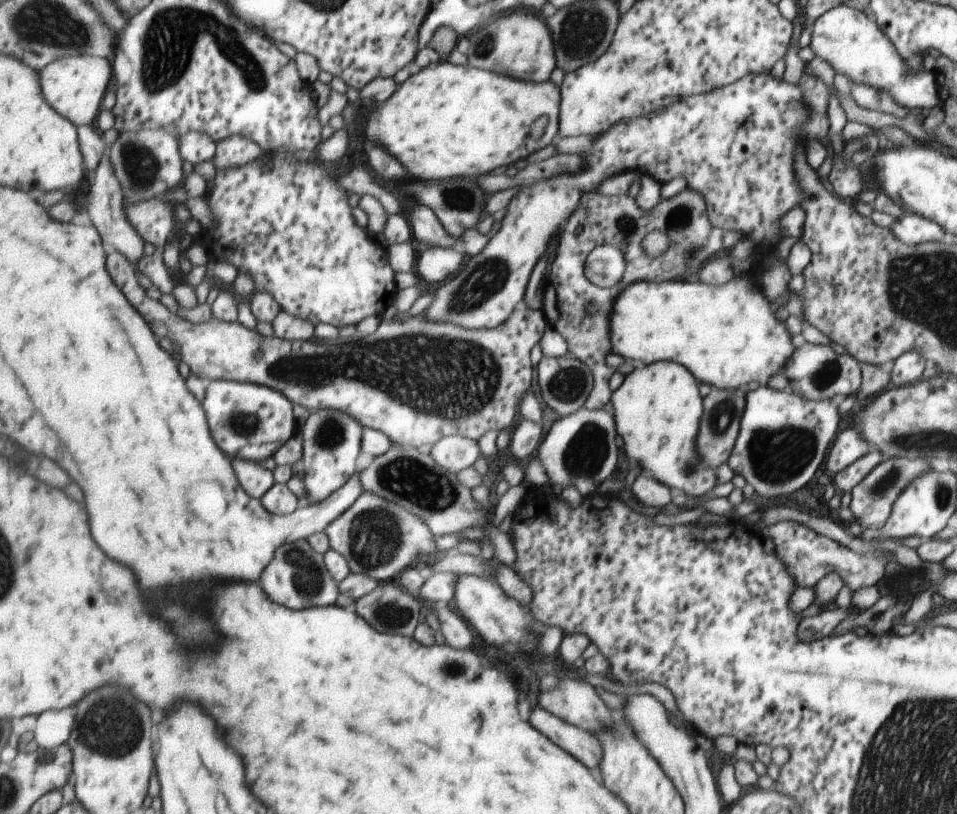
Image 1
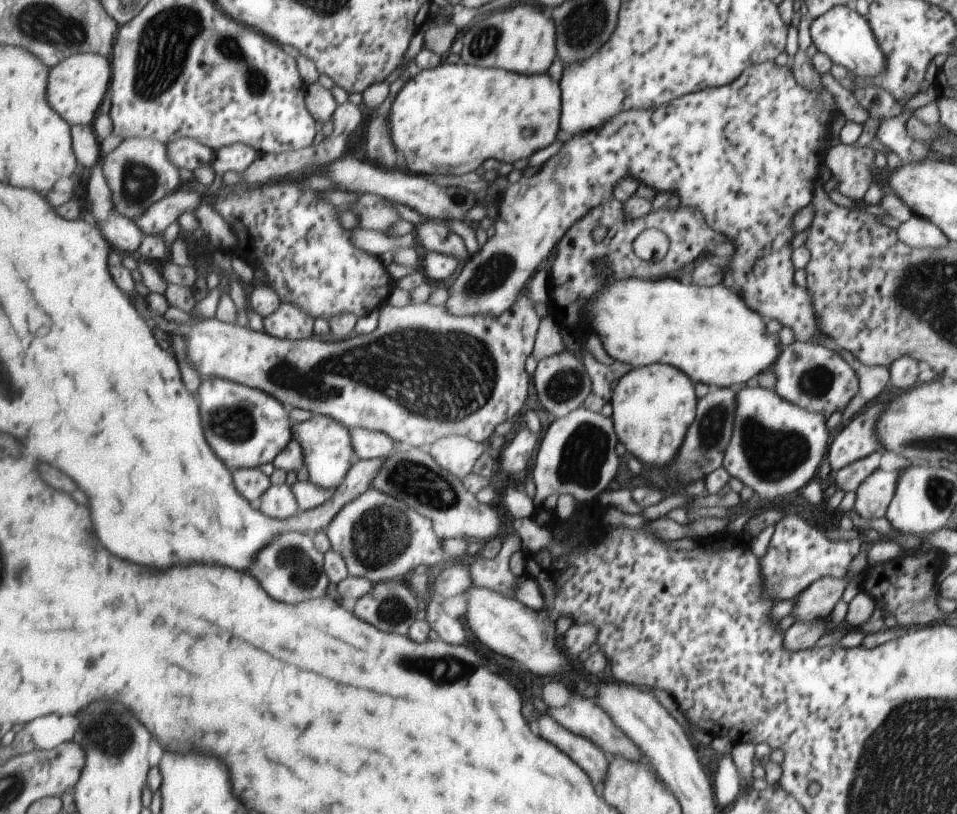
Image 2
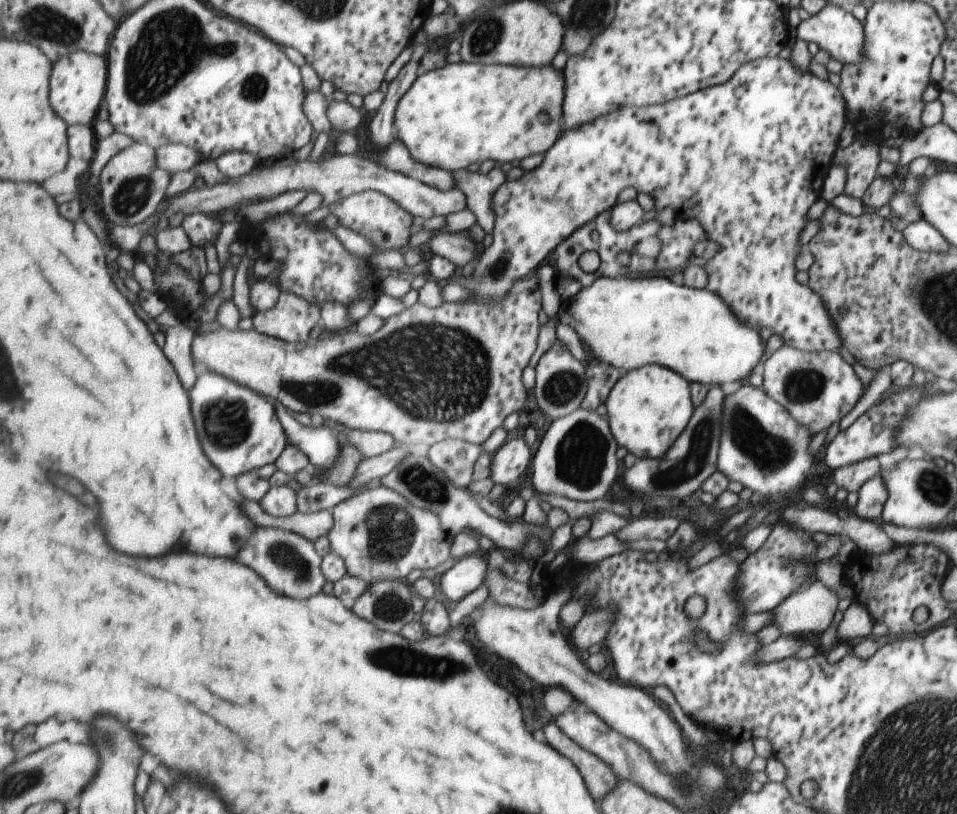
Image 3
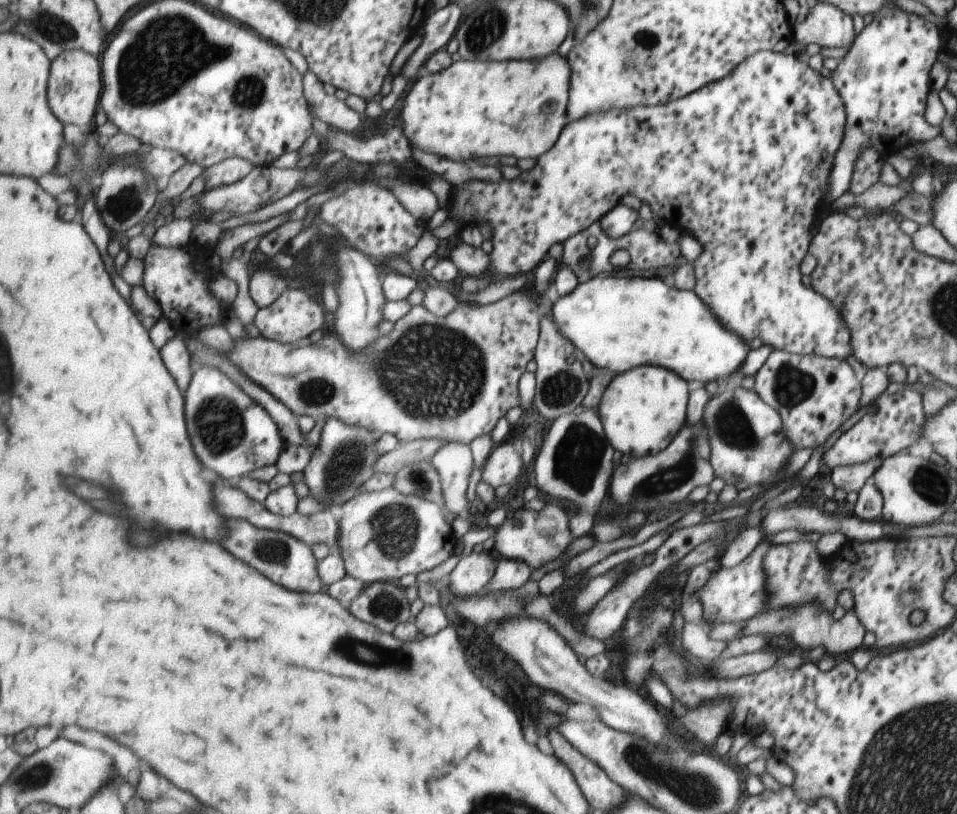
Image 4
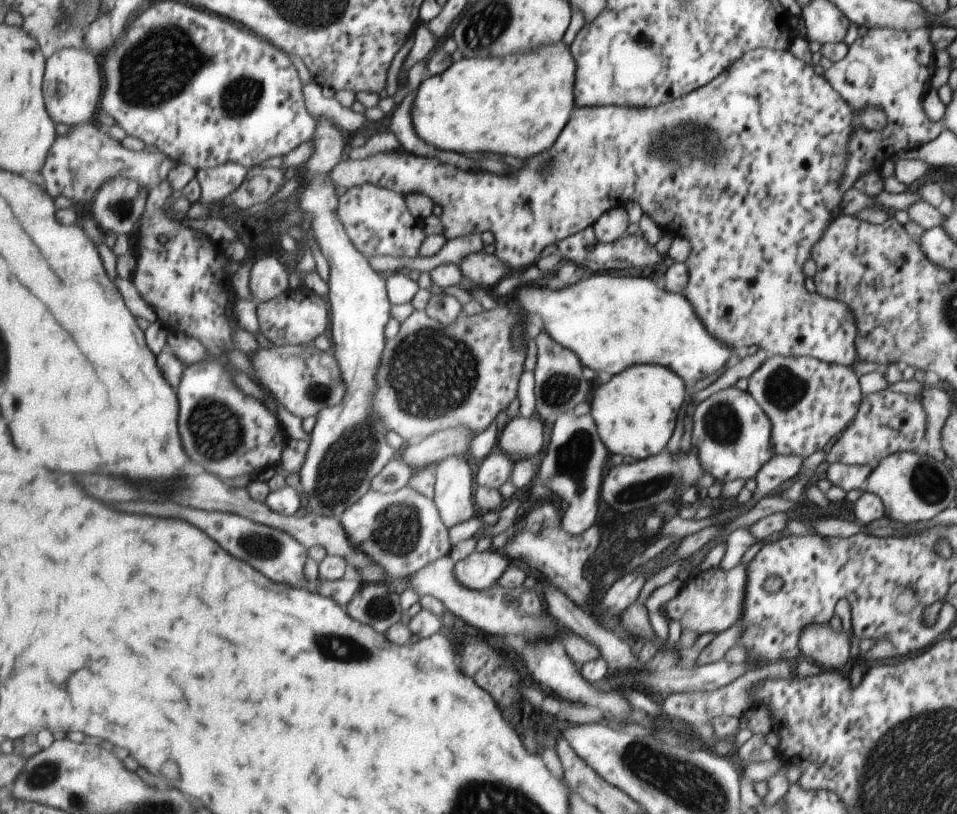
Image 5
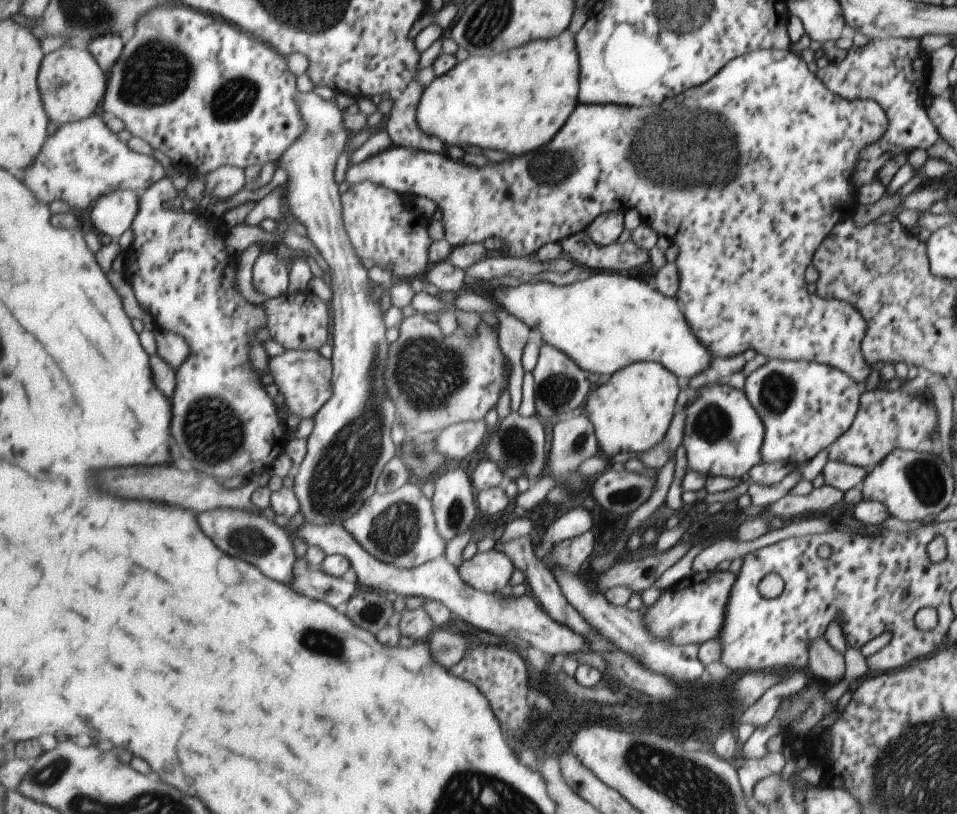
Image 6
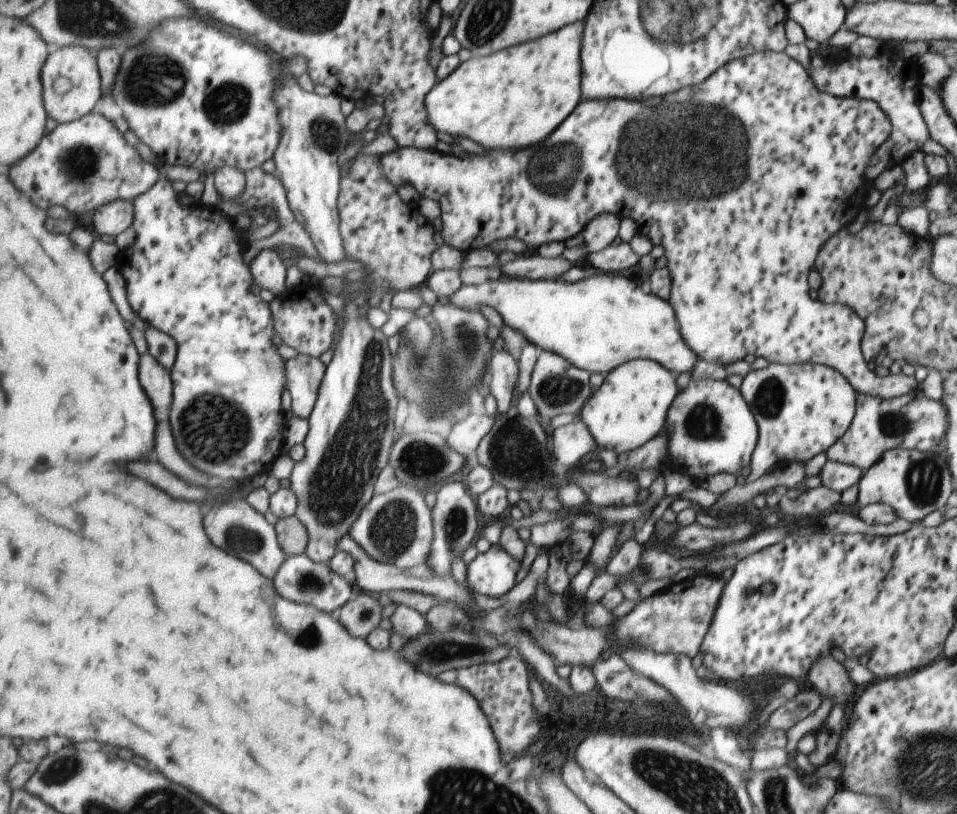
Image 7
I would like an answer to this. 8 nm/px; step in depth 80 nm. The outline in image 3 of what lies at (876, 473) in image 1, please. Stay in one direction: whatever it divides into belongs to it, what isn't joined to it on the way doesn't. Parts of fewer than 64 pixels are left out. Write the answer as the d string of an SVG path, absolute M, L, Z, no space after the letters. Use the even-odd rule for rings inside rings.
M879 475L865 481L858 490L856 505L850 512L860 519L880 522L880 512L886 499L886 490Z

